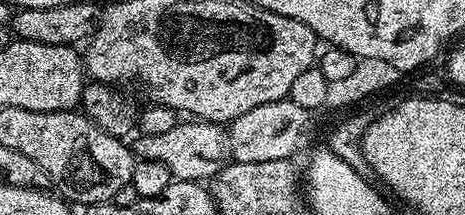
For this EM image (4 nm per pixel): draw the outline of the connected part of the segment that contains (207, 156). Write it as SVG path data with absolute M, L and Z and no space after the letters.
M180 121L164 133L139 134L137 138L132 143L132 150L138 159L160 161L160 165L168 165L171 176L184 183L213 180L228 159L228 135L216 123Z

